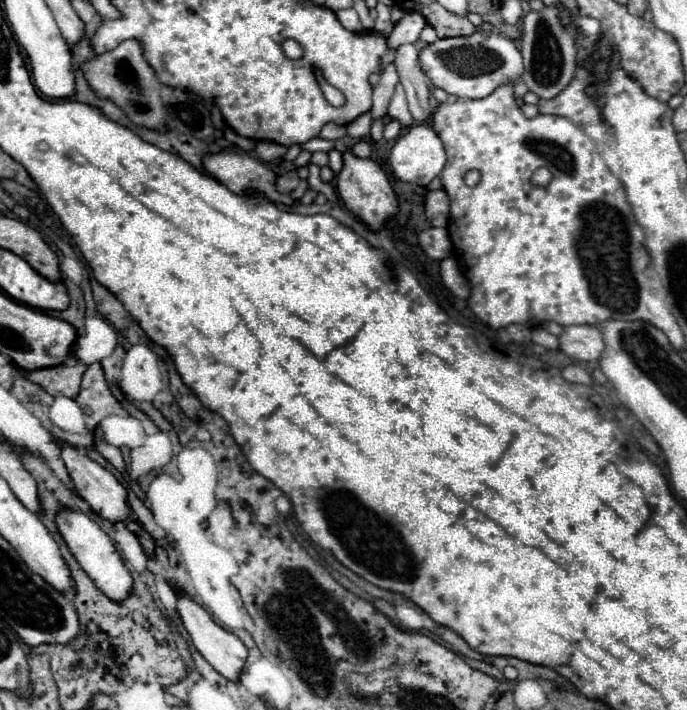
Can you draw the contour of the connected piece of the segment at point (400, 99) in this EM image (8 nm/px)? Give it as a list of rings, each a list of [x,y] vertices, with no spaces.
[[[396,85],[396,91],[392,95],[392,101],[390,101],[390,107],[388,107],[388,115],[394,117],[396,121],[400,121],[400,125],[406,129],[414,123],[410,111],[408,111],[408,105],[406,105],[406,95],[404,95],[404,89],[400,85]]]

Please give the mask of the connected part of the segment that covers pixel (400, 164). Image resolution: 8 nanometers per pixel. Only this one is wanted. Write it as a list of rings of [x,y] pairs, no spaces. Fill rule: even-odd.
[[[428,125],[406,129],[390,151],[390,167],[400,181],[426,187],[444,167],[446,153],[440,137]]]

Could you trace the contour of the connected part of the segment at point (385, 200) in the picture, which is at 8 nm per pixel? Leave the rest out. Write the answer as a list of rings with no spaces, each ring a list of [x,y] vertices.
[[[346,151],[344,153],[344,167],[336,175],[336,181],[338,181],[338,197],[344,201],[344,205],[354,215],[358,215],[372,229],[380,229],[382,221],[386,221],[388,217],[392,217],[398,211],[396,193],[392,191],[386,173],[372,159],[358,159],[358,157],[354,157],[352,151]]]

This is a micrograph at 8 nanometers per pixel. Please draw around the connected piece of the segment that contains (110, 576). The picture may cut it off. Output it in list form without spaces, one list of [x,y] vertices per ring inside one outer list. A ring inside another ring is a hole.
[[[60,509],[58,517],[56,517],[58,529],[64,537],[64,541],[68,543],[70,553],[76,557],[76,561],[80,563],[80,567],[86,571],[86,575],[96,583],[96,587],[112,601],[120,603],[124,599],[128,599],[130,591],[132,591],[132,575],[128,571],[128,567],[124,565],[120,553],[116,551],[114,543],[110,541],[110,537],[84,513],[80,511],[72,511],[72,509]]]

